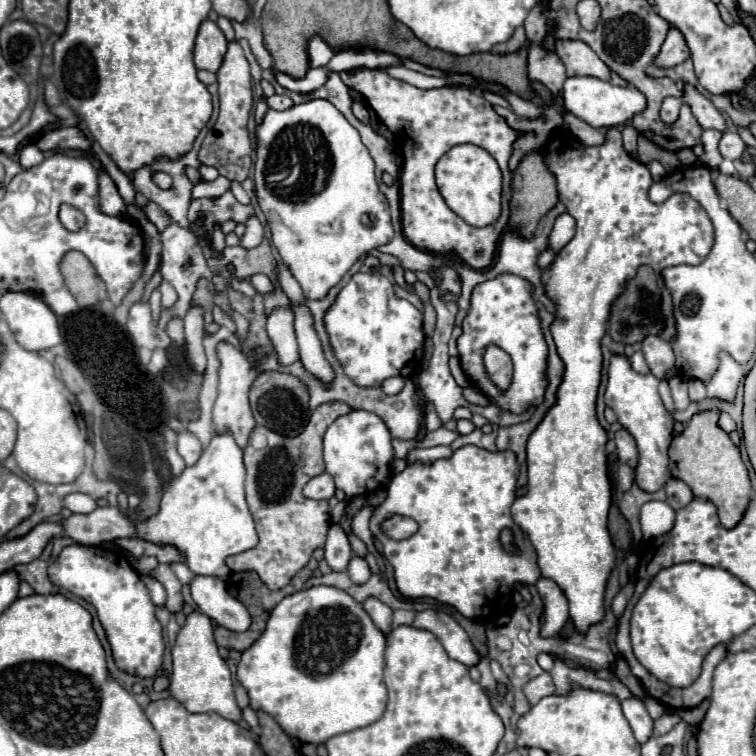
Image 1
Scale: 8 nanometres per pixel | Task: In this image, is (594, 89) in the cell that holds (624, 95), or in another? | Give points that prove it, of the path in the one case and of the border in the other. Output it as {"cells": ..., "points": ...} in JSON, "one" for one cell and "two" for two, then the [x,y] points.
{"cells":"one","points":[[609,90]]}

